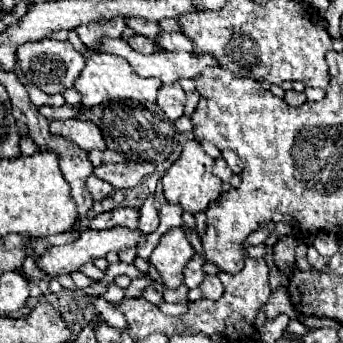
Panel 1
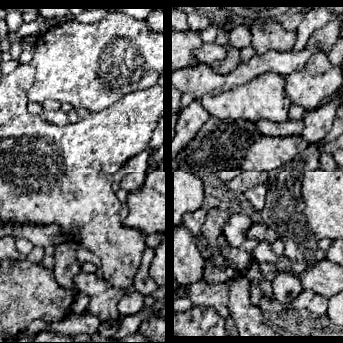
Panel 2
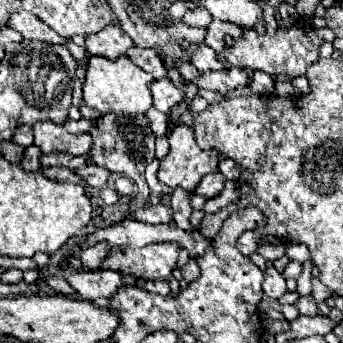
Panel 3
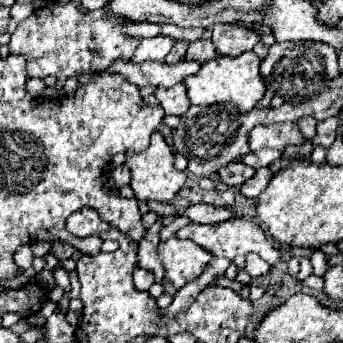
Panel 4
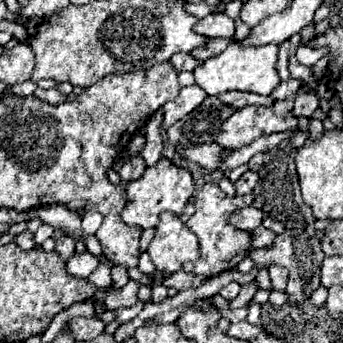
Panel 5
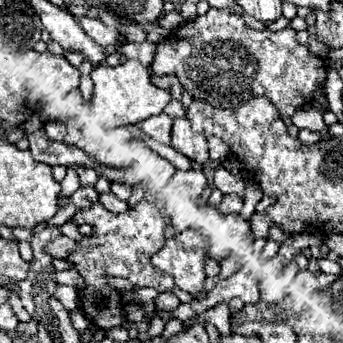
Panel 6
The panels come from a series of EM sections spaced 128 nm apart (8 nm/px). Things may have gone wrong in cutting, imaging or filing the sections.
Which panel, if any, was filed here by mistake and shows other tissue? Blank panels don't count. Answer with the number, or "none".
none

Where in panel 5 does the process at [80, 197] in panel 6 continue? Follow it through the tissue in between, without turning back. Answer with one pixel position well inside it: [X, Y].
[298, 248]

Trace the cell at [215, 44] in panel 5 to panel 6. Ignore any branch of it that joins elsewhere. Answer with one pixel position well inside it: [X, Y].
[168, 82]

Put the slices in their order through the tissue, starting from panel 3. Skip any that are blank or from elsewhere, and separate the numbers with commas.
3, 4, 1, 2, 5, 6

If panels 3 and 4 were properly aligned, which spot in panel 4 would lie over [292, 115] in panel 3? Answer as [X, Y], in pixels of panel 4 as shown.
[50, 115]

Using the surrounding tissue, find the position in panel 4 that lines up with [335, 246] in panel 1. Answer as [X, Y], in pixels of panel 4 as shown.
[7, 246]

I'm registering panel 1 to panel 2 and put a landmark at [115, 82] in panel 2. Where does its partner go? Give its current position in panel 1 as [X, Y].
[242, 62]

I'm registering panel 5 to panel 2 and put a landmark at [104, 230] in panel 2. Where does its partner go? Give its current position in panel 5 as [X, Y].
[109, 218]

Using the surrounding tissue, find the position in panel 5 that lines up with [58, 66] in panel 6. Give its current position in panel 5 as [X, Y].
[310, 39]

